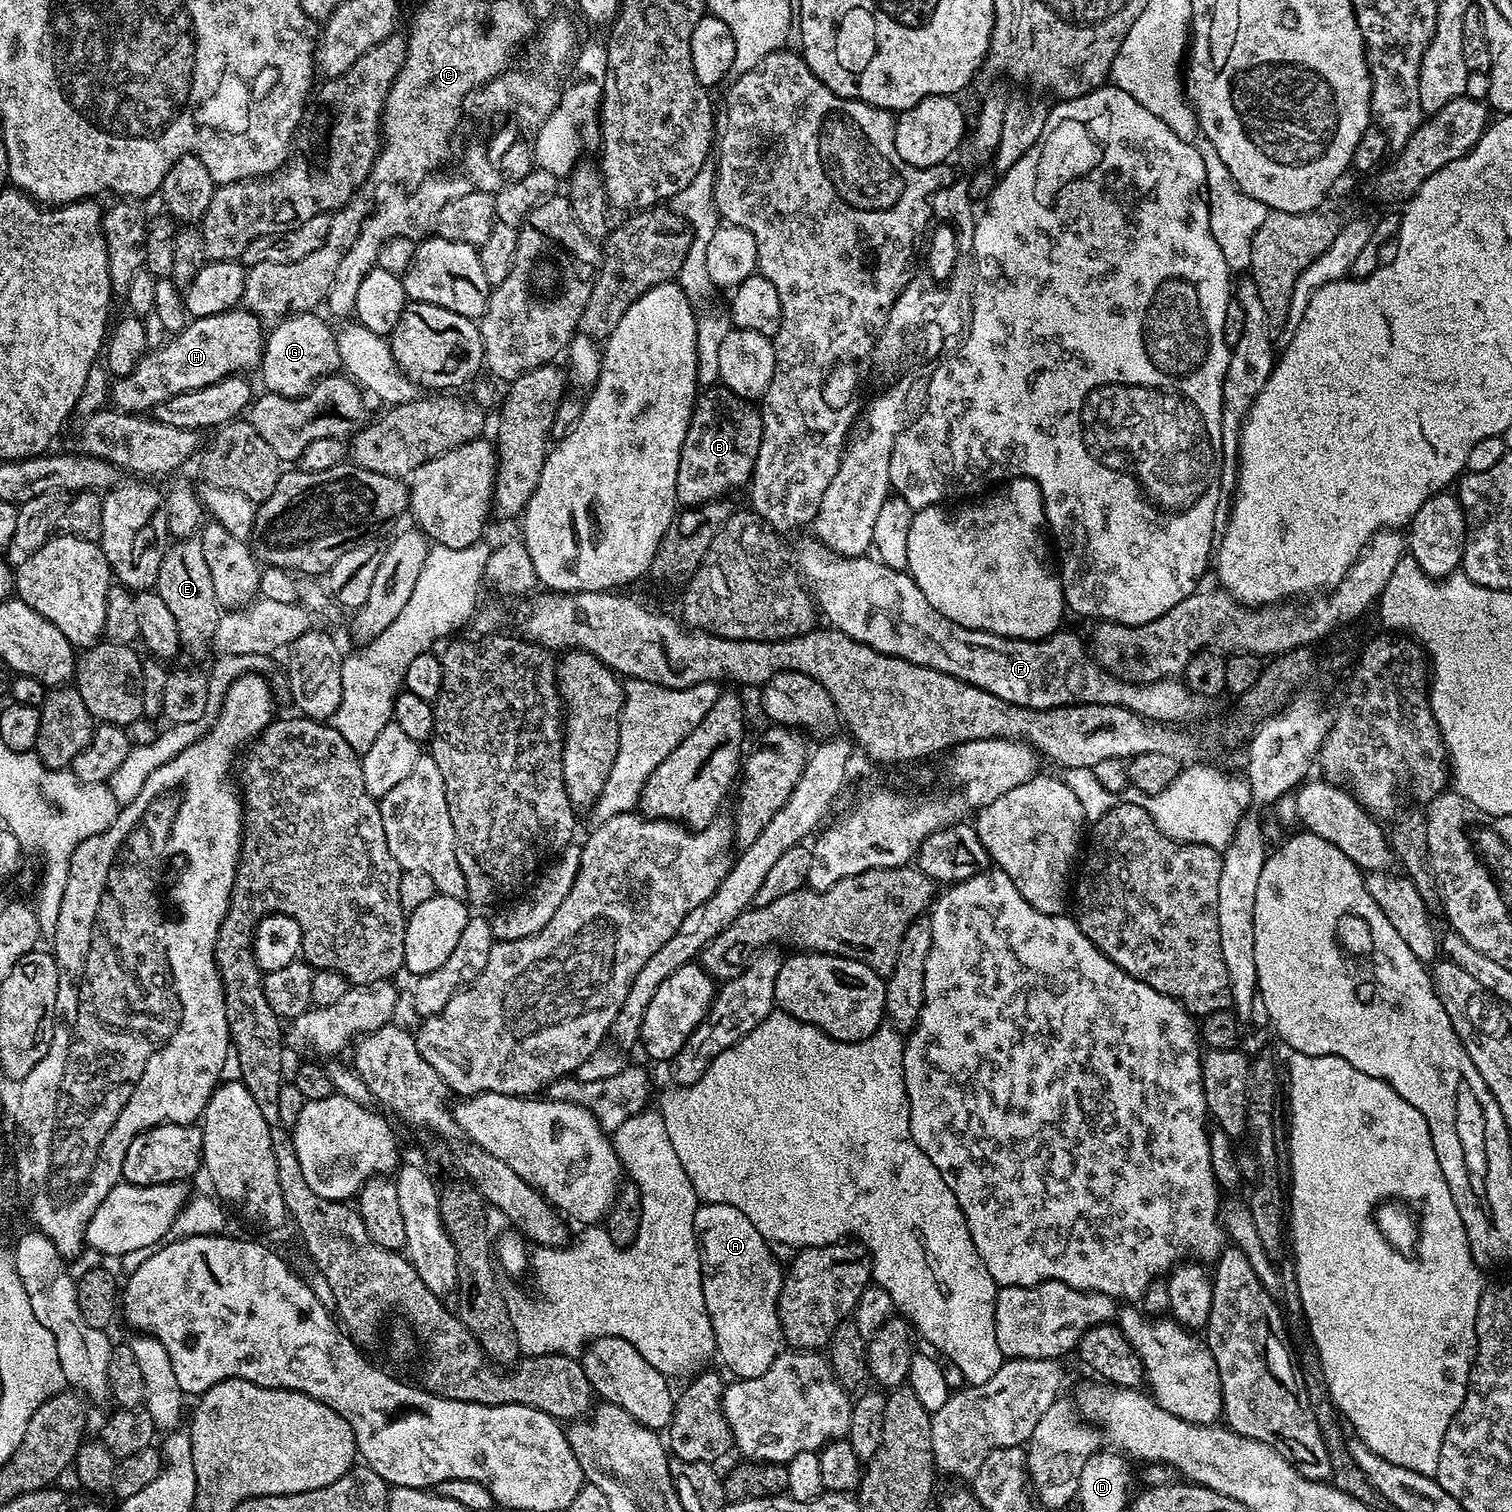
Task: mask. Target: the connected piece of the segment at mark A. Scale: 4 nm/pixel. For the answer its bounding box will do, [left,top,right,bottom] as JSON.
[694,1203,783,1380]

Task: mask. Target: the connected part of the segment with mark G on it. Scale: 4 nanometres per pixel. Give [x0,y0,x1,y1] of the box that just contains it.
[258,311,341,396]

